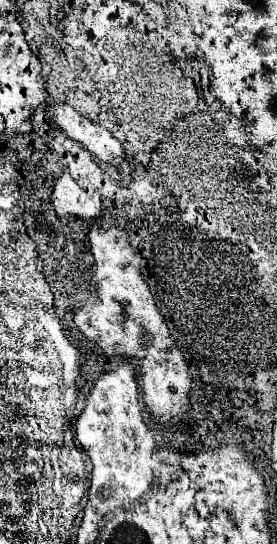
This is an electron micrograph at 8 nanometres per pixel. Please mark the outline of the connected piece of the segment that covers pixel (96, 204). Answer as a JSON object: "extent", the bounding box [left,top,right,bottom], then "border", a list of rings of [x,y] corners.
{"extent":[51,171,103,221],"border":[[[63,171],[61,177],[55,181],[51,203],[55,207],[57,217],[71,215],[71,217],[83,217],[85,221],[91,221],[103,215],[103,205],[99,195],[89,197],[87,193],[83,193],[83,189],[71,179],[67,171]]]}

